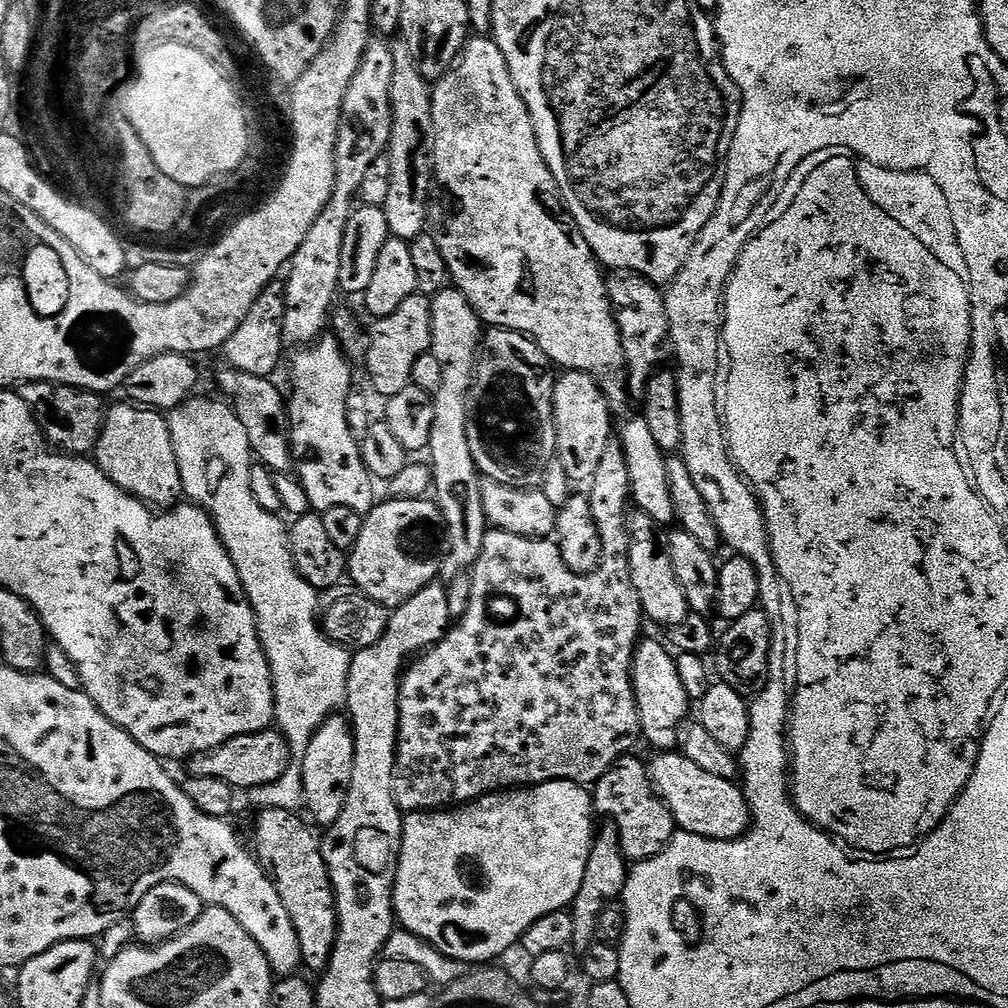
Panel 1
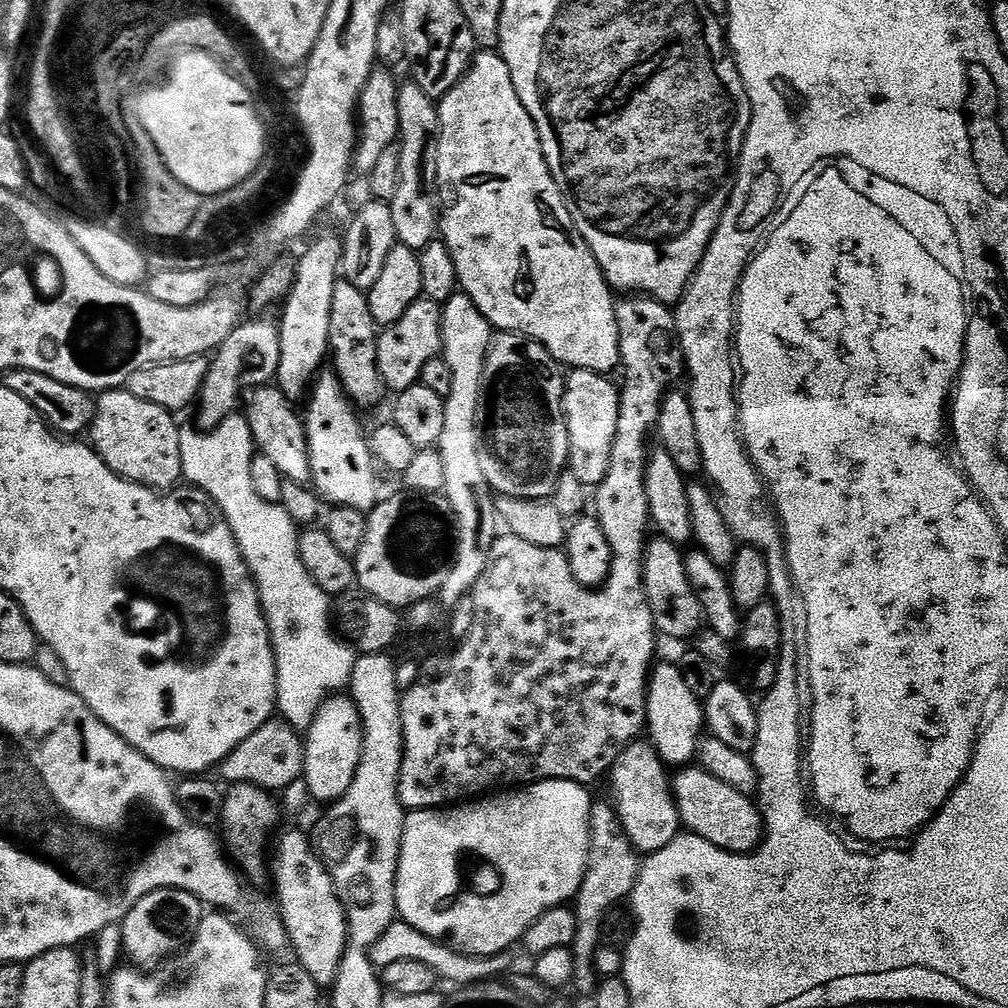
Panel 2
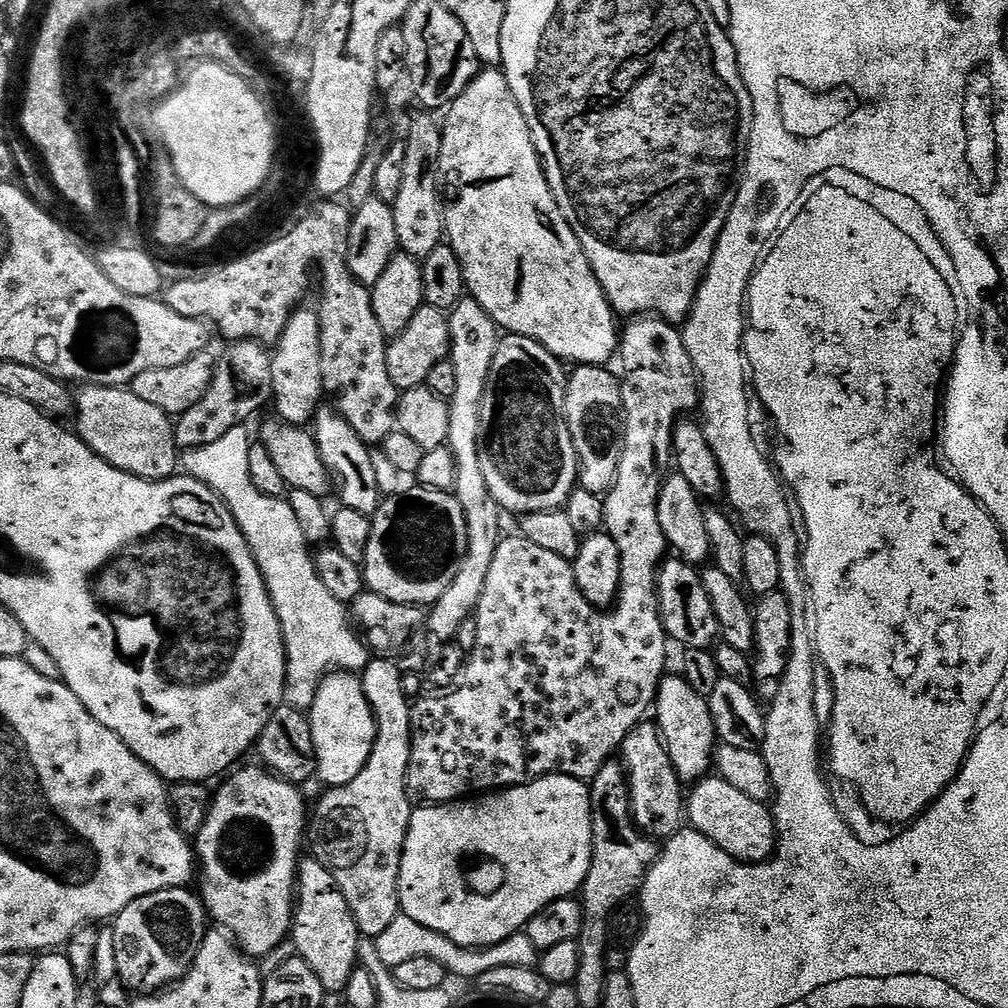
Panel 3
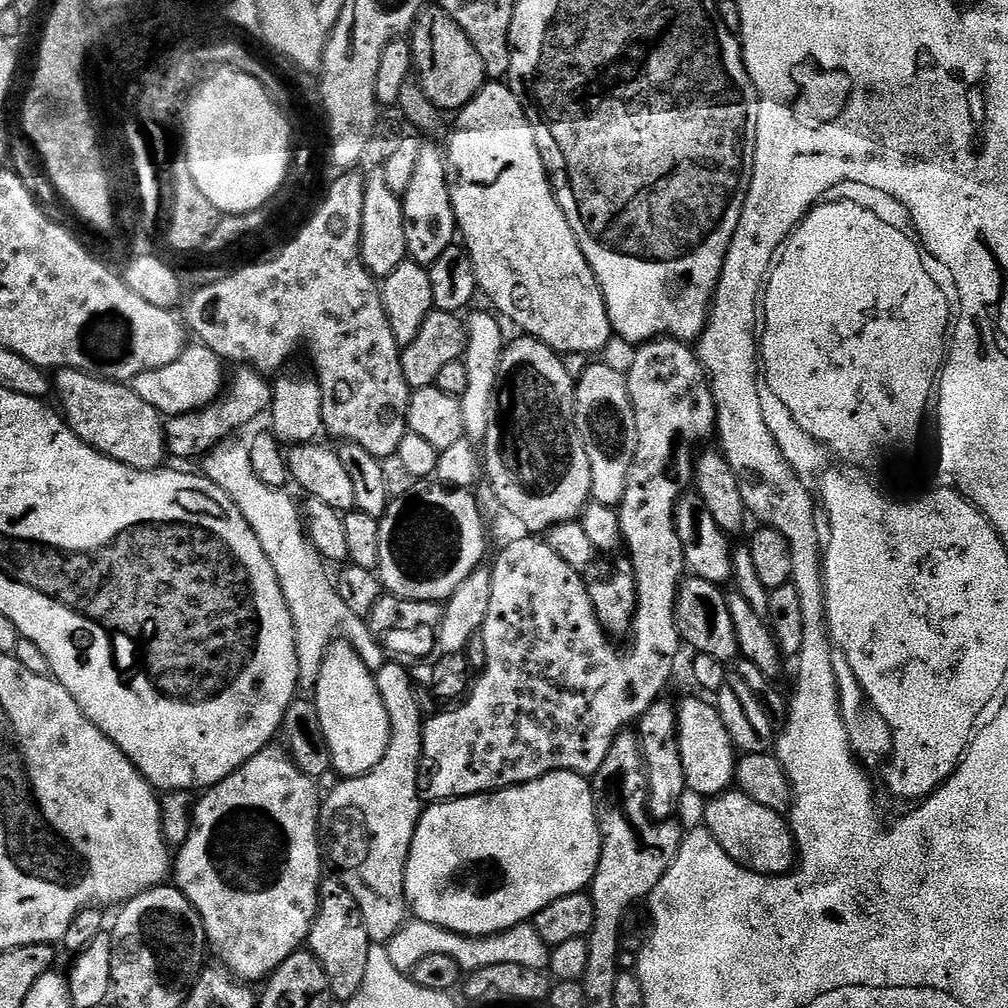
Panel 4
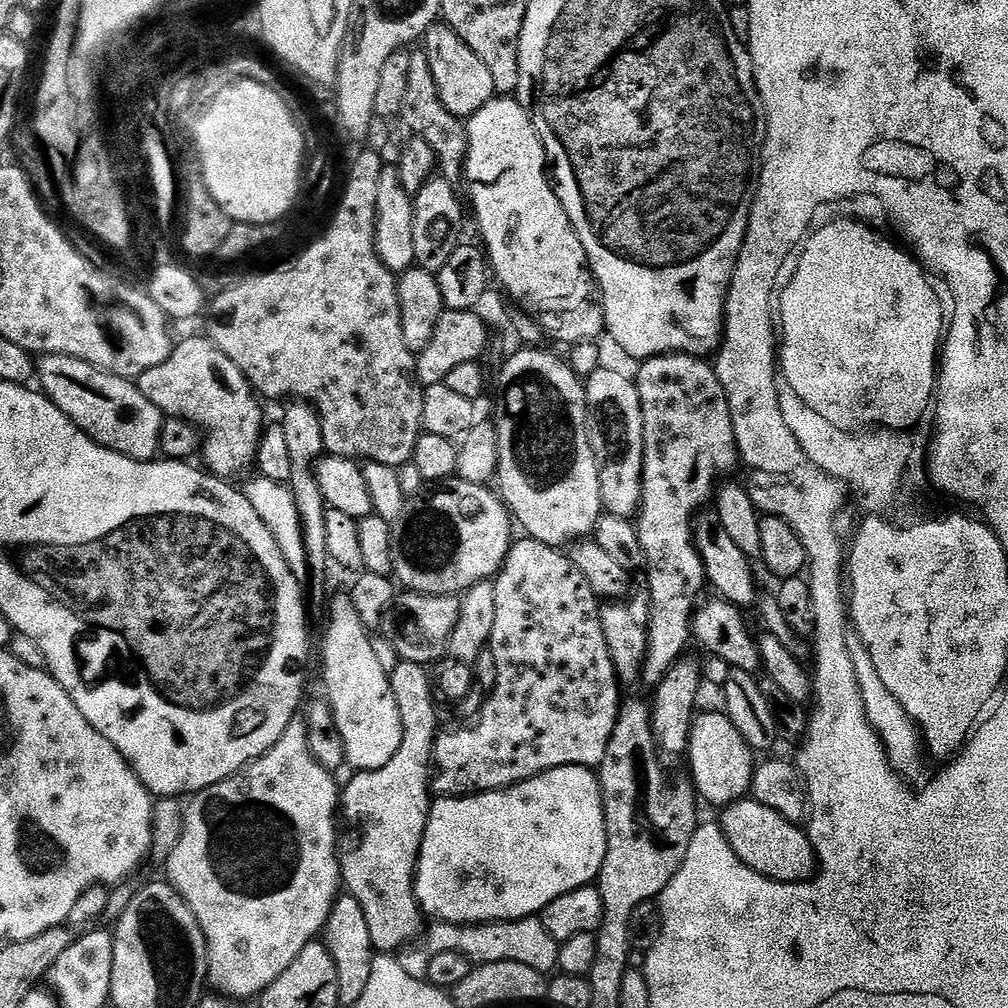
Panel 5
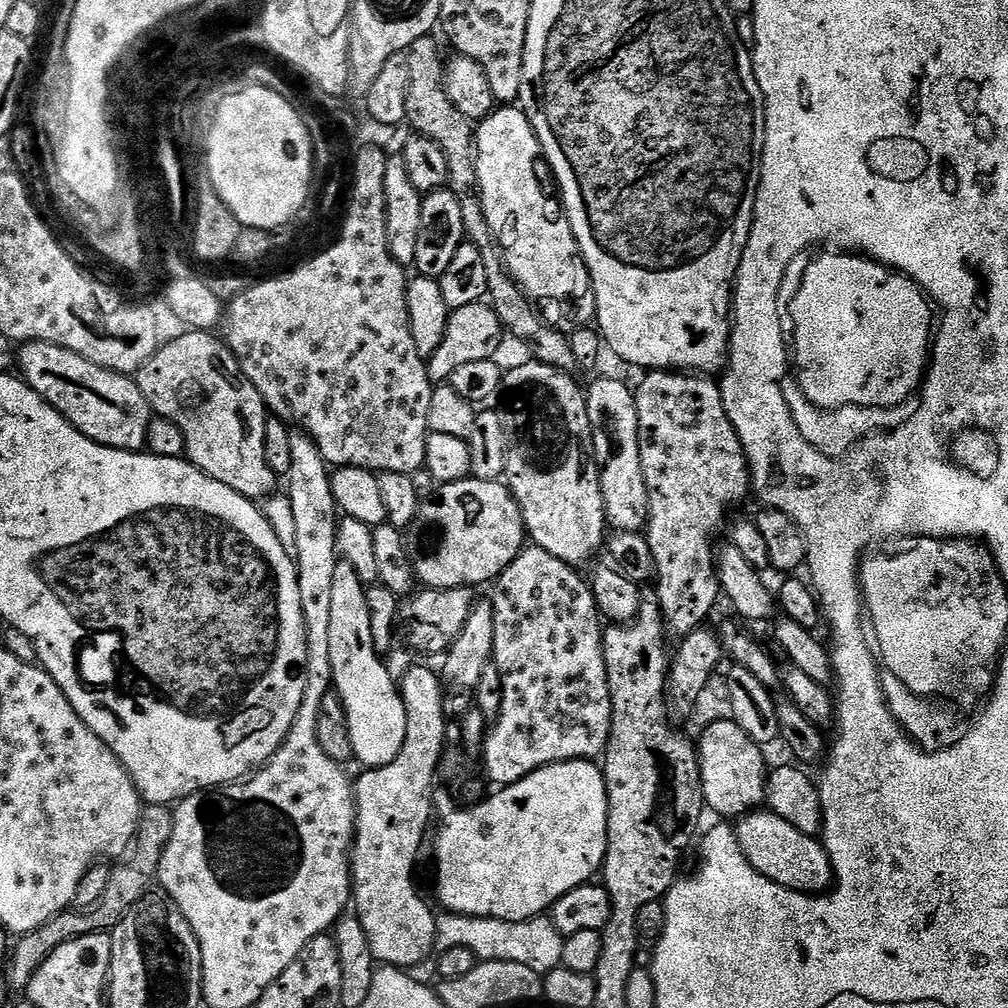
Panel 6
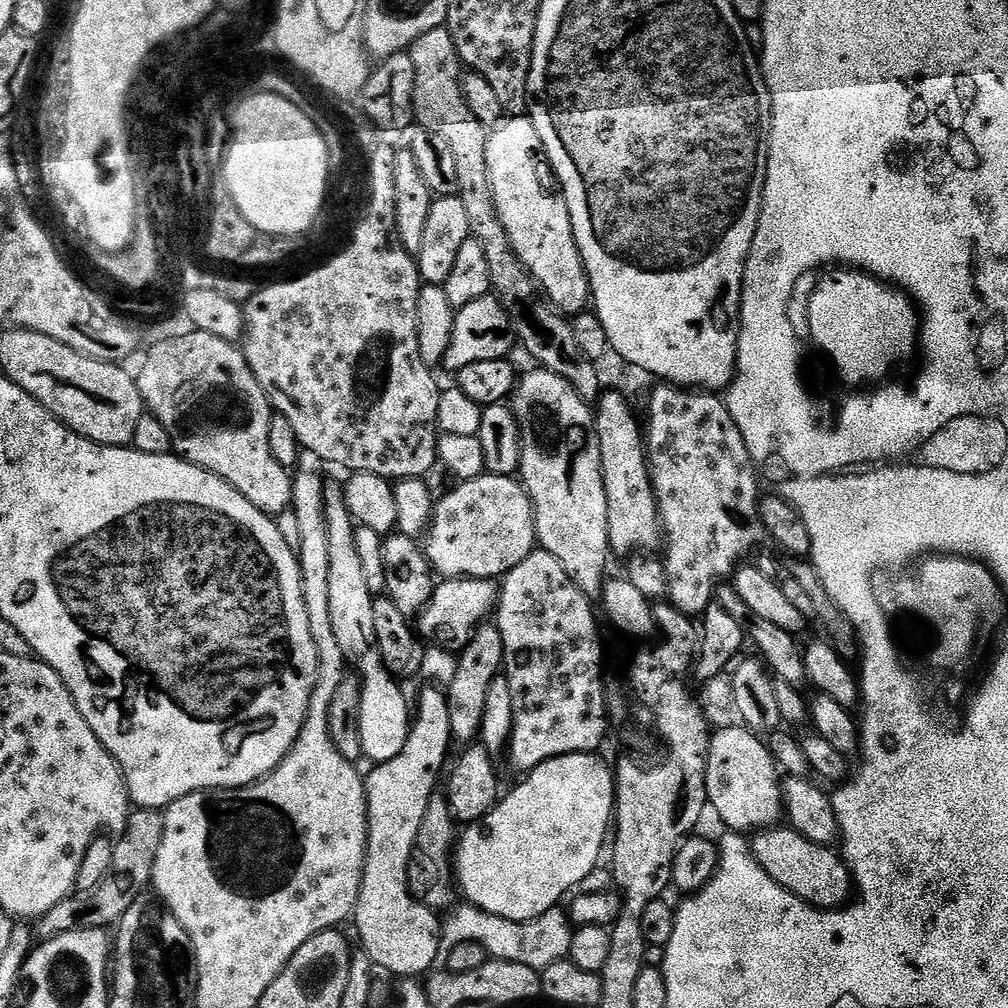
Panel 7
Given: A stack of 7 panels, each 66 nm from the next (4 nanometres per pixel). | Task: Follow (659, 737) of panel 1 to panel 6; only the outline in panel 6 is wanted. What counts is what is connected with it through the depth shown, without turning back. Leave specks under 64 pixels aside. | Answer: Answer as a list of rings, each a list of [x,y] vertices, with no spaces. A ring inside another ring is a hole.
[[[731,718],[716,720],[698,739],[700,762],[700,788],[704,791],[704,802],[713,808],[720,818],[739,818],[759,809],[765,803],[764,787],[768,784],[769,769],[764,768],[761,745],[742,730],[742,726]]]

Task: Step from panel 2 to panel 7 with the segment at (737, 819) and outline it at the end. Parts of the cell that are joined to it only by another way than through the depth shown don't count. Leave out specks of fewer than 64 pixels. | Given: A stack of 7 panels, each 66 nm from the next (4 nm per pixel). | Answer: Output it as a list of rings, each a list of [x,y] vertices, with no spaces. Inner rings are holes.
[[[773,826],[755,833],[751,837],[750,847],[758,866],[762,866],[762,870],[774,878],[778,886],[790,890],[790,894],[802,898],[807,904],[831,910],[845,907],[849,903],[854,885],[839,851],[810,842],[810,838],[798,834],[791,826]]]

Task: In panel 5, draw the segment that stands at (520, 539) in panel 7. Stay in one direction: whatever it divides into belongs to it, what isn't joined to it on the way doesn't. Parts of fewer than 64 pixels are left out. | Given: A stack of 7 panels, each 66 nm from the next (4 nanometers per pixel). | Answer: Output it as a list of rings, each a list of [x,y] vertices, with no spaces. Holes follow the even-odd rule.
[[[449,478],[429,488],[432,488],[429,492],[420,492],[413,500],[412,497],[405,499],[404,509],[396,520],[391,521],[388,534],[390,572],[395,583],[409,592],[459,597],[475,584],[492,580],[500,571],[514,543],[514,521],[508,507],[491,487]]]

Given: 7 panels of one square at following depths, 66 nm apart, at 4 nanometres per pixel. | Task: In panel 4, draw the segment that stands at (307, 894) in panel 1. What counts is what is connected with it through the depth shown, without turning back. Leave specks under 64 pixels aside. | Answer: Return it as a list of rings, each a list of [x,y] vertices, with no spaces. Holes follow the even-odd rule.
[[[325,879],[319,893],[320,905],[312,922],[306,948],[322,966],[328,979],[329,993],[335,999],[337,996],[341,1002],[347,1002],[360,995],[360,987],[366,978],[370,937],[358,910],[358,902],[354,902],[350,890],[346,890],[346,886],[339,879]]]

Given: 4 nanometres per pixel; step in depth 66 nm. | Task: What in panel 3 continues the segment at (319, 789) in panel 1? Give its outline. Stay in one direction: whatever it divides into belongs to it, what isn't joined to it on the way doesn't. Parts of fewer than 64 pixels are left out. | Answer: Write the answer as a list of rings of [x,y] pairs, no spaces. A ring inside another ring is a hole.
[[[333,670],[324,677],[307,713],[316,747],[316,770],[328,788],[341,788],[358,774],[370,758],[376,742],[376,716],[364,693],[364,681],[347,670]]]

